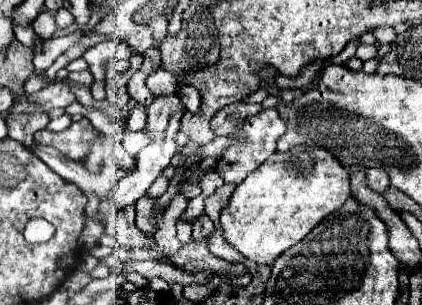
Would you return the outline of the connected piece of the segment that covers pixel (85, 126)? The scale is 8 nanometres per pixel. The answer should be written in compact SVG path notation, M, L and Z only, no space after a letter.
M73 121L65 131L53 133L43 129L43 131L37 131L35 137L39 139L41 145L49 145L61 153L67 153L71 159L85 161L97 133L89 121Z

